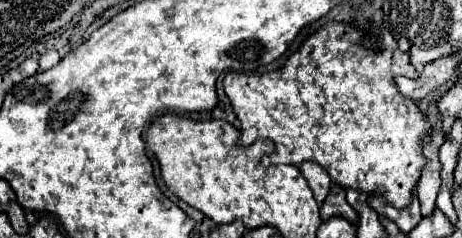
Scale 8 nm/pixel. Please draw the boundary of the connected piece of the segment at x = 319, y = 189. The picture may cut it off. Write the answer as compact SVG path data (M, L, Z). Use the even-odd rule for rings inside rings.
M313 161L301 163L299 169L305 175L305 179L307 179L307 183L309 183L309 187L311 187L311 191L313 191L313 195L317 199L317 203L321 205L323 199L327 197L327 193L329 193L329 185L331 185L331 179L329 179L327 171L321 165L313 163Z

